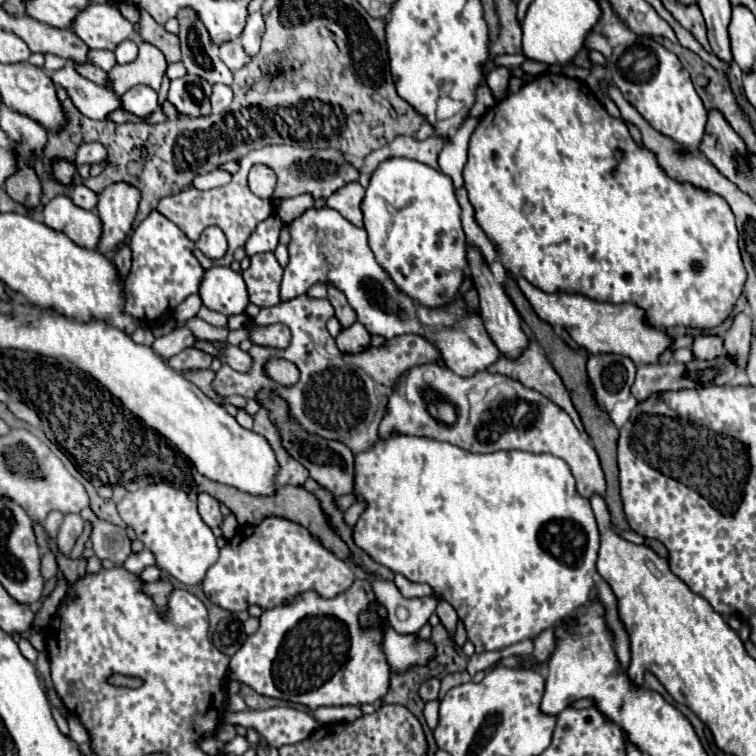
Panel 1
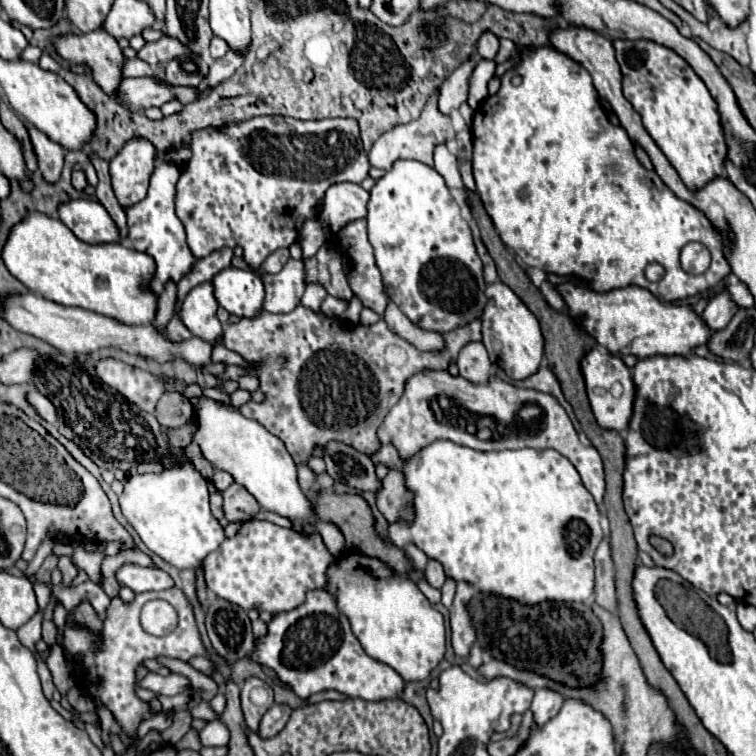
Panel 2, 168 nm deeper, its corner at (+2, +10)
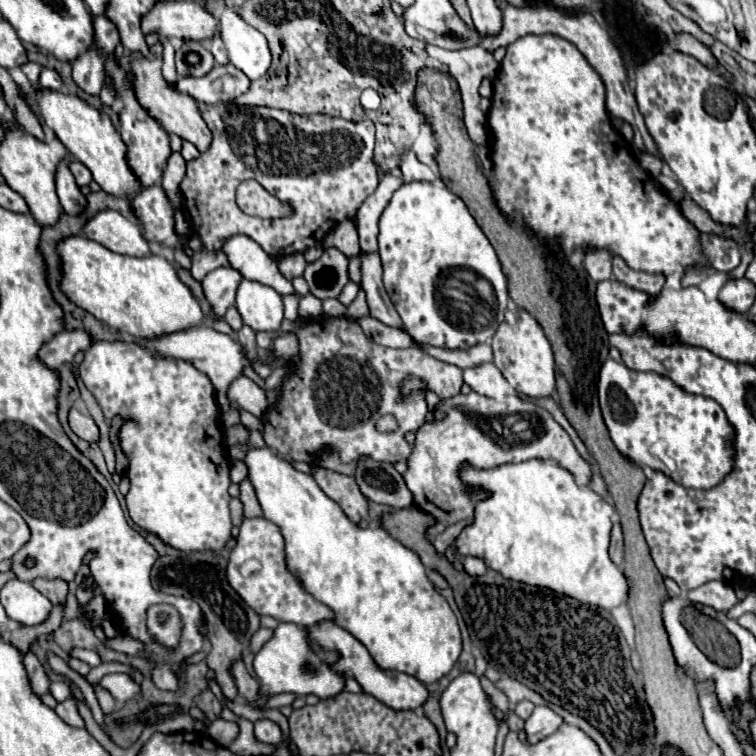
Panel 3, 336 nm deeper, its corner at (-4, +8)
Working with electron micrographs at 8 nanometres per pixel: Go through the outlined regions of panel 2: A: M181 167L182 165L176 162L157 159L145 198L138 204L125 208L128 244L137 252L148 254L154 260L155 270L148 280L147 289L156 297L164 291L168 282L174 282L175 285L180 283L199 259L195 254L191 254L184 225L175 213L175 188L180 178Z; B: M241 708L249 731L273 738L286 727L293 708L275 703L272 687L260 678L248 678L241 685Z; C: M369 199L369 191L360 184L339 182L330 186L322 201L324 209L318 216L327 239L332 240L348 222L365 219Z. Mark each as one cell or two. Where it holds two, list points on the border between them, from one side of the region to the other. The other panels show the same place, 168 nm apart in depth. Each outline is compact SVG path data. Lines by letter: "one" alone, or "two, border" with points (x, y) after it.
A: one
B: two, border (275, 703), (262, 715), (258, 726), (259, 732)
C: one

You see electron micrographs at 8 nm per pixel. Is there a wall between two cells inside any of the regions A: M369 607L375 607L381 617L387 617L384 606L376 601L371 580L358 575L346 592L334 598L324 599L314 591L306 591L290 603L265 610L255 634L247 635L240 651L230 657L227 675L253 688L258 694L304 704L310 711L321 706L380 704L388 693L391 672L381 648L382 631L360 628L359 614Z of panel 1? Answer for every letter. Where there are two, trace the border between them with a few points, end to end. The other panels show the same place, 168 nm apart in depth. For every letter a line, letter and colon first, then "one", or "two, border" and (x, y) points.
A: one

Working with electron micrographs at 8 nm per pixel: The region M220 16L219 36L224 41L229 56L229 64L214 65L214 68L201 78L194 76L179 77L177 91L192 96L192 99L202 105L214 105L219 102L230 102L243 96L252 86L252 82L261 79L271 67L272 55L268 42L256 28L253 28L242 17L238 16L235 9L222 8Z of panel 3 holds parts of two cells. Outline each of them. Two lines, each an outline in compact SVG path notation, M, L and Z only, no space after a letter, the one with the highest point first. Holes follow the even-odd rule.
M224 7L222 11L218 34L224 41L229 63L244 72L252 82L263 78L272 63L264 34L238 16L235 9Z
M232 64L214 65L214 68L201 78L194 76L179 77L177 91L192 96L202 105L230 102L243 96L252 86L252 81L244 72Z

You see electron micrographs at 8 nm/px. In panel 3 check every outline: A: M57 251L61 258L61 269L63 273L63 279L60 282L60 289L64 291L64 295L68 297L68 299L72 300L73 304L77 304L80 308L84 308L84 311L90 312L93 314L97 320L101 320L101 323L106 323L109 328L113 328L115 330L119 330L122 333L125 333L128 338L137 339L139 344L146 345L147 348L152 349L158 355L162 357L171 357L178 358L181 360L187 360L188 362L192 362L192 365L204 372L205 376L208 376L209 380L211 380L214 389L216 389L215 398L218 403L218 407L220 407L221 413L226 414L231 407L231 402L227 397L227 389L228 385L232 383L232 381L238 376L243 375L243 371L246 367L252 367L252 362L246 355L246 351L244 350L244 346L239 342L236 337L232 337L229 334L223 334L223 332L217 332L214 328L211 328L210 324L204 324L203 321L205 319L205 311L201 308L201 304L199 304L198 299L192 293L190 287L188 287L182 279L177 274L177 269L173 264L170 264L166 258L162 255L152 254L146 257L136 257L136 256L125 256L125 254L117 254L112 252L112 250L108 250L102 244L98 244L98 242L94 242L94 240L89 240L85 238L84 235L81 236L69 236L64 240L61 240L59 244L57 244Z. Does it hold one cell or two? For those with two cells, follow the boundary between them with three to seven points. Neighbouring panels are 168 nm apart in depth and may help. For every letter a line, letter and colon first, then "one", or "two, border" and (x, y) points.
A: two, border (203, 324), (184, 331), (175, 331), (161, 335), (155, 339), (140, 338), (138, 340)

